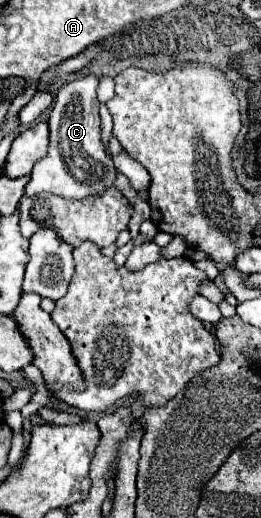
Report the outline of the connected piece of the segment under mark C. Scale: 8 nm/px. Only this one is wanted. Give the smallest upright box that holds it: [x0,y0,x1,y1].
[23,75,117,199]

